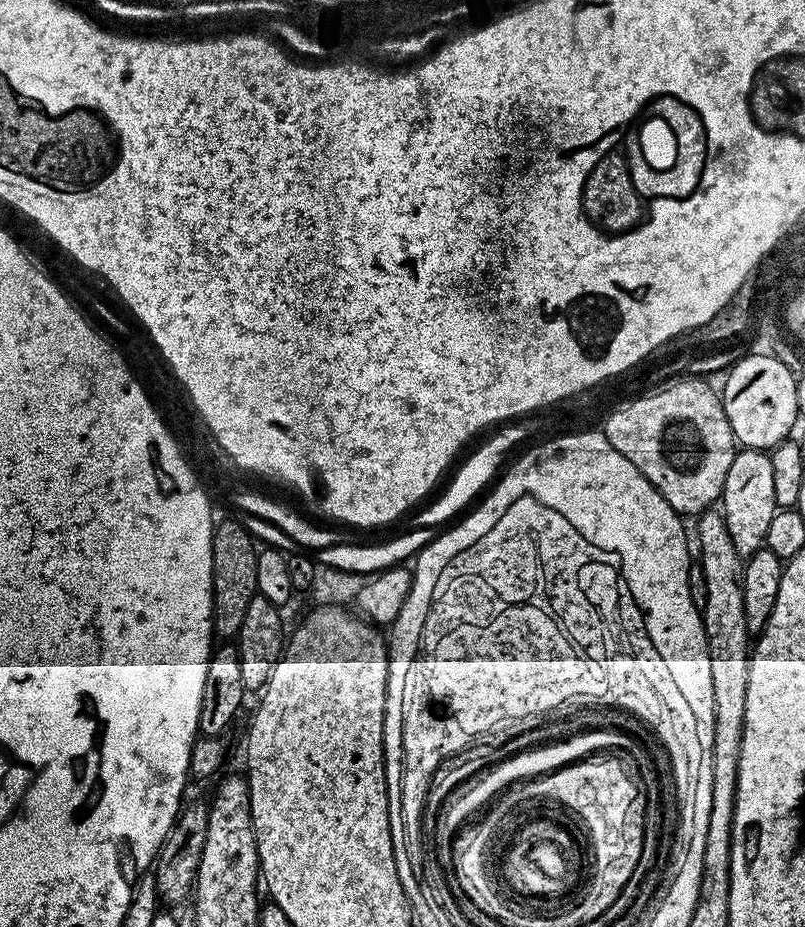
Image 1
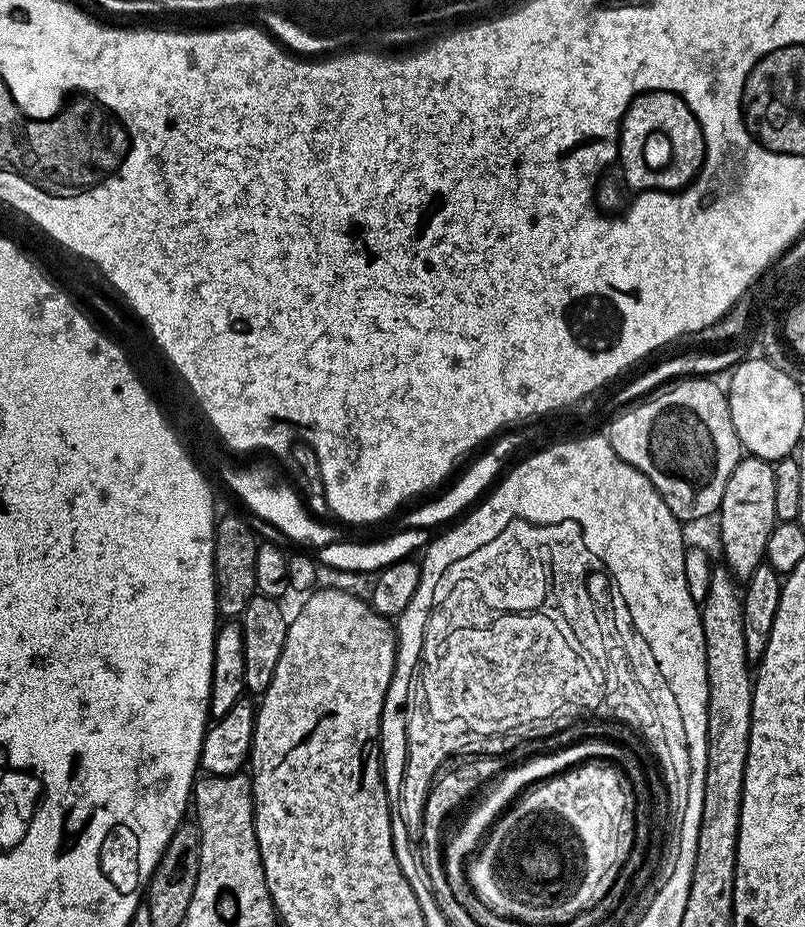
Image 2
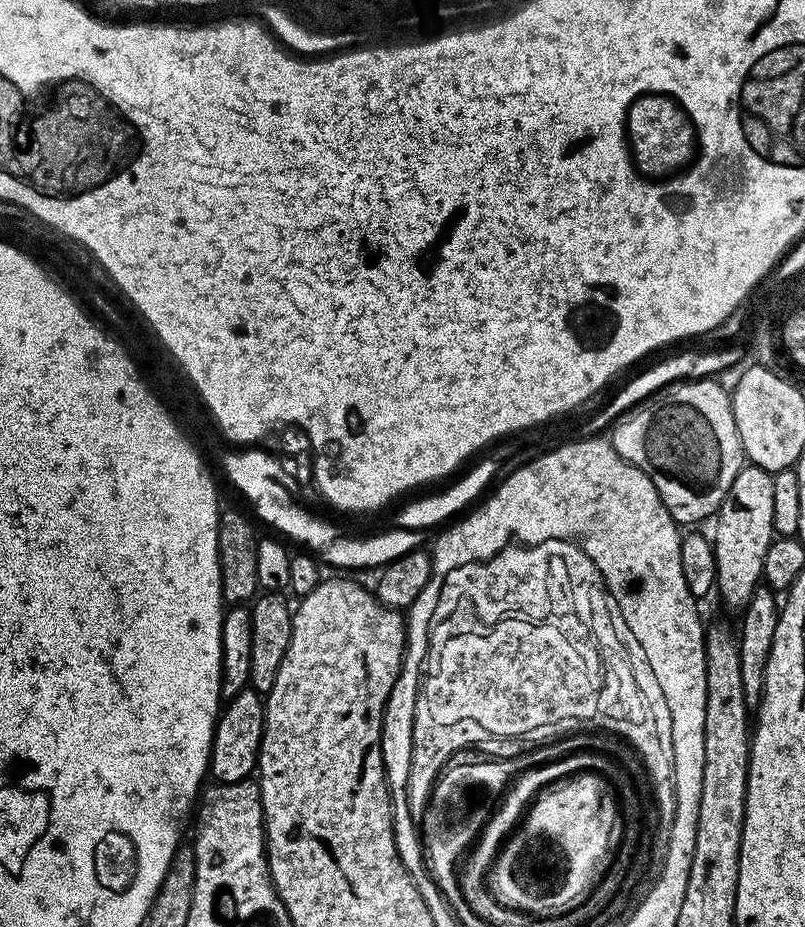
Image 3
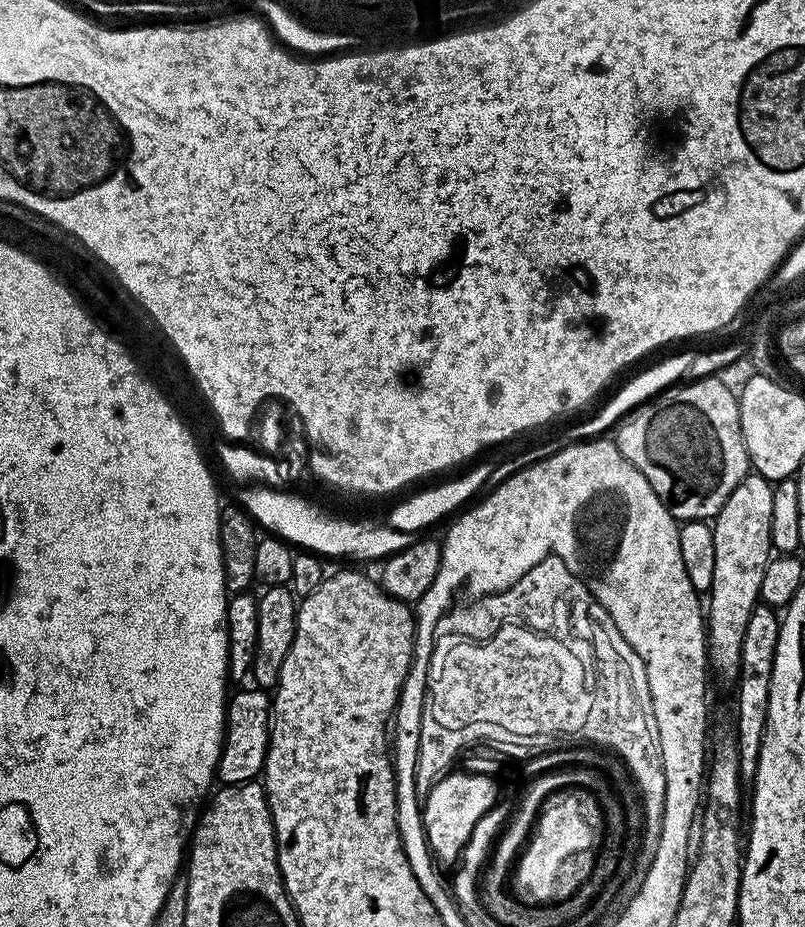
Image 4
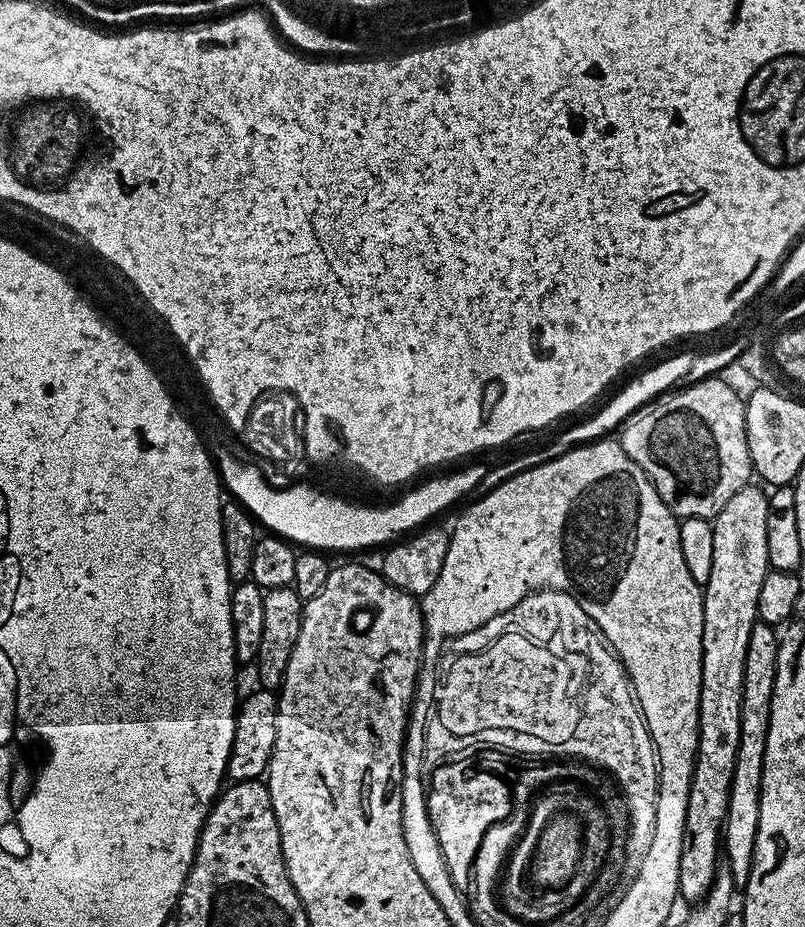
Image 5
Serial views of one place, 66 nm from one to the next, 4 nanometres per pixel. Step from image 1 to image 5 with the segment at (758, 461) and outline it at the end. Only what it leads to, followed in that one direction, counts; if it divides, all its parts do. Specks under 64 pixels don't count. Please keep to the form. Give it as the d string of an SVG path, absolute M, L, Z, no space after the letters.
M746 486L726 502L726 506L711 521L714 538L713 565L709 580L702 585L704 617L702 618L702 690L700 691L700 741L696 751L696 765L690 782L688 813L684 823L684 849L675 882L679 895L691 902L704 899L712 885L718 867L718 853L722 848L722 821L728 809L728 787L732 781L734 762L738 754L740 719L742 718L742 674L746 662L746 641L750 630L758 623L758 593L769 572L766 522L768 521L769 493L763 487Z

